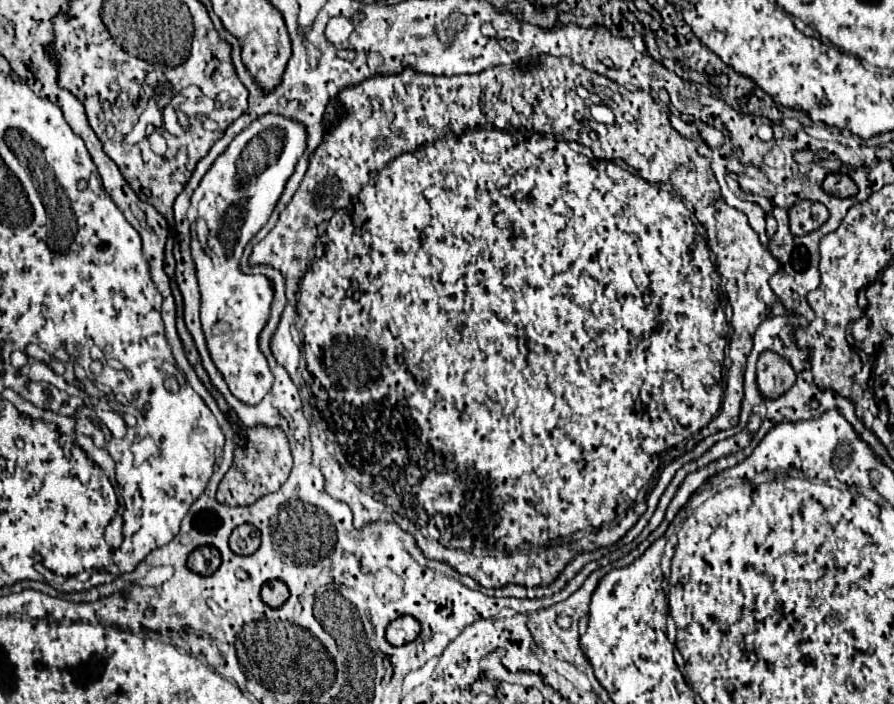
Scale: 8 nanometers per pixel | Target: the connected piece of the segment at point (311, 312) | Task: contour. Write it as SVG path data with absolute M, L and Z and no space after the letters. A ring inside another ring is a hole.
M543 56L543 62L541 62L541 64L537 64L537 66L529 66L529 68L525 68L525 70L521 70L521 68L517 68L517 66L495 66L495 68L487 68L487 70L483 70L483 72L479 72L479 74L467 74L467 76L451 76L451 78L447 78L447 76L429 76L429 74L419 74L419 72L415 72L415 70L411 70L411 68L405 68L405 70L403 70L403 72L401 72L401 74L395 74L395 76L371 76L371 80L365 80L365 82L363 82L363 84L355 84L355 86L351 86L351 88L343 88L343 92L339 92L339 96L337 96L337 98L335 98L335 100L331 100L331 104L329 104L329 108L337 108L337 106L339 106L339 108L337 108L337 110L345 110L345 112L343 112L343 116L341 116L341 118L339 118L339 120L337 120L337 124L333 124L333 126L331 126L331 128L329 128L329 130L327 130L327 132L325 132L325 134L323 134L323 142L321 142L321 144L319 144L319 146L317 146L317 148L315 148L315 152L313 152L313 154L311 154L311 160L309 160L309 168L307 168L307 174L305 174L305 178L303 178L303 182L301 182L301 186L299 186L299 188L297 188L297 192L295 192L295 196L293 196L293 198L291 198L291 202L289 202L289 204L287 204L287 208L285 208L285 210L283 210L283 212L281 212L281 214L279 214L279 222L277 222L277 224L275 224L275 228L273 228L273 230L271 230L271 232L269 232L269 234L267 234L267 236L265 236L265 238L263 238L263 240L261 240L261 242L259 242L259 244L255 244L255 246L253 246L253 252L251 252L251 256L249 256L249 260L251 260L251 264L267 264L267 266L271 266L271 268L279 268L279 272L283 272L283 276L285 276L285 288L287 288L287 294L285 294L285 296L287 296L287 308L285 308L285 312L283 312L283 316L281 316L281 322L279 322L279 326L277 326L277 330L275 330L275 334L273 334L273 336L271 336L271 352L273 352L273 356L275 356L275 360L277 360L277 362L279 362L279 364L281 364L281 366L285 366L285 370L287 370L287 372L289 372L289 374L291 374L291 376L293 376L293 378L295 378L295 380L307 380L307 384L309 384L309 390L311 390L311 398L309 398L309 404L311 404L311 424L313 424L313 426L317 426L317 430L319 430L319 432L321 432L321 434L323 434L323 430L325 430L325 438L323 438L323 446L321 446L321 448L315 448L315 452L313 452L313 466L319 466L319 470L321 470L321 474L323 474L323 476L325 476L325 490L327 490L327 492L329 492L329 494L331 494L331 496L333 496L333 498L337 498L337 500L343 500L343 502L347 502L347 504L349 504L349 506L351 506L351 510L353 510L353 524L355 524L355 528L365 528L365 526L369 526L369 524L373 524L373 522L377 522L377 520L383 520L383 522L395 522L395 524L399 524L399 526L401 526L401 530L405 530L405 532L407 532L407 534L411 534L411 536L413 536L413 538L415 538L415 542L417 542L417 546L419 546L419 548L421 548L421 552L423 552L423 554L425 554L425 556L427 556L427 558L429 558L429 560L439 560L439 562L445 562L445 564L449 564L449 566L451 566L451 568L455 568L455 570L457 570L457 572L459 572L459 574L467 574L467 576L471 576L471 578L473 578L473 580L475 580L475 582L479 582L479 584L481 584L481 586L485 586L485 588L503 588L503 586L507 586L507 584L519 584L519 586L525 586L525 588L535 588L535 586L549 586L549 584L551 584L551 582L553 582L553 580L555 580L555 578L557 578L557 576L559 576L559 574L561 574L561 572L563 572L563 568L565 568L565 566L567 566L567 564L569 564L569 562L571 562L571 560L573 560L573 558L575 558L575 554L583 554L583 552L593 552L593 550L597 550L597 548L601 548L601 546L611 546L611 544L615 544L615 542L617 542L617 540L621 540L621 538L623 538L623 536L625 536L625 534L627 534L627 532L629 532L629 530L631 530L631 528L633 528L633 526L635 526L635 524L637 524L637 521L638 521L638 520L639 520L639 518L640 518L640 516L641 516L641 514L644 514L644 512L645 512L645 502L643 502L643 500L637 500L637 496L639 496L639 492L641 492L641 490L643 490L643 488L647 488L647 484L649 484L649 482L651 482L651 480L653 480L653 474L657 474L657 470L659 470L659 466L661 466L661 462L663 462L663 456L665 456L665 454L667 454L667 452L669 452L669 450L671 450L671 459L670 459L670 460L671 460L671 461L672 461L672 460L673 460L673 459L675 459L675 458L673 458L673 455L672 455L672 454L673 454L673 449L674 449L674 448L675 448L675 446L677 446L677 444L681 444L681 442L683 442L683 440L687 440L687 438L689 438L689 436L693 436L693 434L695 434L695 432L697 432L697 430L701 430L701 428L703 428L703 426L707 426L707 424L709 424L709 422L711 422L711 424L709 424L709 426L707 426L707 428L709 428L709 430L711 430L711 432L719 432L719 430L727 430L727 428L733 428L733 426L737 426L737 424L739 424L739 412L741 412L741 402L743 402L743 372L745 372L745 364L747 364L747 354L749 354L749 352L751 352L751 348L753 348L753 338L751 338L751 328L759 328L759 324L761 324L761 322L763 322L763 320L767 320L767 318L773 318L773 316L781 316L781 314L785 314L785 312L787 312L787 310L785 310L785 308L783 308L783 304L781 304L781 300L779 300L779 298L777 298L777 296L775 296L775 294L773 294L773 290L771 290L771 286L769 286L769 278L771 278L771 276L773 276L773 274L775 274L775 272L777 272L777 270L779 270L779 262L777 262L777 260L775 260L775 258L773 258L773 256L771 256L771 254L769 254L769 252L767 252L767 250L765 250L765 248L763 248L763 244L761 244L761 242L759 242L759 236L757 236L757 232L755 232L755 230L753 230L753 228L751 228L751 226L749 226L749 222L747 222L747 216L745 216L745 214L743 214L743 212L739 212L739 210L735 210L735 208L731 208L731 206L729 206L729 204L727 204L727 202L725 202L725 200L723 200L723 196L721 196L721 190L719 190L719 184L717 184L717 180L715 180L715 176L713 176L713 170L711 170L711 162L709 162L709 160L707 160L707 158L703 158L703 156L701 156L701 154L697 154L697 150L695 150L695 144L693 144L693 142L691 142L691 140L687 140L687 138L683 138L683 136L681 136L681 134L677 134L677 132L675 132L675 130L673 130L673 128L671 128L671 122L669 122L669 116L667 116L667 114L665 114L665 112L661 112L661 108L659 108L659 106L657 106L657 104L655 104L655 102L653 102L653 98L651 98L651 96L649 96L649 92L643 92L643 90L635 90L635 92L629 92L629 90L625 90L625 88L623 88L623 92L627 92L627 96L619 96L619 98L617 98L617 96L613 96L613 100L615 100L615 104L617 104L617 106L613 106L613 112L615 112L615 122L613 122L613 124L609 124L609 126L607 126L607 140L603 140L603 138L597 138L597 142L593 142L593 150L595 150L595 152L591 152L591 148L587 148L587 146L585 146L585 144L579 144L579 128L581 128L581 124L587 124L587 120L591 120L591 114L589 114L589 110L587 110L587 108L585 108L585 100L583 100L583 98L579 98L579 96L577 96L577 84L585 84L585 82L587 82L587 80L583 80L583 76L587 76L587 74L589 74L589 72L587 72L587 70L585 70L585 68L581 68L581 66L577 66L577 64L573 64L573 62L571 62L571 60L569 60L569 58L567 58L567 56L563 56L563 58L553 58L553 56ZM681 196L683 196L683 198L689 198L689 202L691 202L691 204L693 204L693 208L695 208L695 216L697 216L697 220L699 220L699 222L701 222L701 224L703 224L703 226L705 226L705 230L707 230L707 238L709 238L709 248L711 248L711 250L713 250L713 254L715 254L715 256L717 256L717 268L719 268L719 272L717 272L717 268L715 268L715 264L713 264L713 262L711 262L711 254L709 254L709 248L707 248L707 242L705 242L705 238L703 238L703 236L701 236L701 230L699 230L699 226L697 226L697 222L695 222L695 216L693 216L693 212L691 212L691 204L683 204L683 198L681 198ZM719 274L721 274L721 276L723 276L723 278L727 278L727 286L725 286L725 290L727 290L727 298L729 298L729 304L731 304L731 306L733 306L733 316L731 316L731 322L749 322L749 336L743 336L743 340L731 340L731 348L729 348L729 358L731 358L731 362L733 362L733 364L731 364L731 372L729 372L729 378L727 378L727 388L725 388L725 400L723 400L723 386L721 386L721 384L723 384L723 368L725 368L725 352L707 352L707 348L723 348L723 344L727 344L727 334L729 334L729 328L727 328L727 324L729 324L729 322L727 322L727 316L725 316L725 312L723 312L723 306L721 306L721 276L719 276ZM295 306L297 306L297 322L295 322L295 328L297 328L297 330L299 330L299 346L297 346L297 344L295 344L295 342L293 342L293 334L291 334L291 330L293 330L293 316L295 316Z

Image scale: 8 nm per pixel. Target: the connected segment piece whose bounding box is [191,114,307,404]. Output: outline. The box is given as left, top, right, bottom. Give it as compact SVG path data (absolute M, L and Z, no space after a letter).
M265 114L263 118L257 118L247 130L235 136L229 148L211 164L211 168L207 170L201 184L191 196L191 204L197 208L199 216L207 222L207 228L209 228L209 236L207 236L209 248L205 250L201 246L193 246L191 250L195 270L197 270L197 282L201 290L201 326L203 326L207 350L211 354L213 364L223 374L231 394L245 404L259 404L259 400L263 400L263 396L271 390L271 384L273 384L273 374L257 344L259 332L269 318L273 288L269 280L261 274L257 276L241 274L239 260L241 260L243 248L249 244L249 240L259 232L259 228L263 228L263 224L271 216L285 188L285 182L293 174L295 164L305 150L305 138L307 138L305 128L299 122L287 120L277 114Z

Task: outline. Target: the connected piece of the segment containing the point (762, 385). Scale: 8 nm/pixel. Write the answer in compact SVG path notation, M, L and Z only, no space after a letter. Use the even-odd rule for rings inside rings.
M763 352L757 362L757 386L763 398L775 400L795 384L795 372L775 352Z

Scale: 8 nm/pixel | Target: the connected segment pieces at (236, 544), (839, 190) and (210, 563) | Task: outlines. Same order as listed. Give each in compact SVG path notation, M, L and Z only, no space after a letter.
M243 524L243 526L239 526L239 528L231 534L229 546L231 546L231 550L233 550L235 554L247 556L247 554L255 552L257 546L259 546L259 532L257 532L255 526L251 526L251 524Z
M829 174L823 182L823 190L835 198L853 198L857 194L855 182L847 174Z
M201 546L201 548L197 548L197 550L189 556L189 560L187 560L189 570L195 572L195 574L201 574L201 576L211 576L211 574L215 574L217 568L219 568L219 564L221 564L221 556L219 556L219 552L217 552L215 548L211 548L211 546Z

